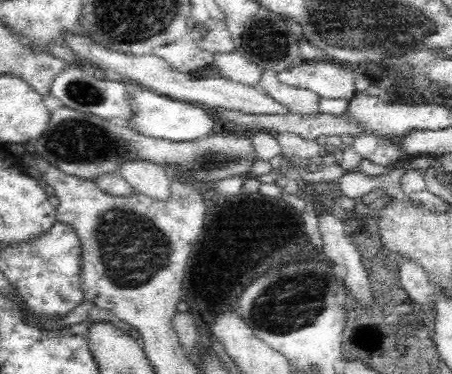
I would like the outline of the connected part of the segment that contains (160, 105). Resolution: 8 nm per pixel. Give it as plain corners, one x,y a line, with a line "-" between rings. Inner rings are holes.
135,87
133,96
137,99
138,111
135,127
143,134
166,138
175,142
191,142
212,135
212,131
220,126
218,119
200,103
176,100
168,96
158,95
144,87

